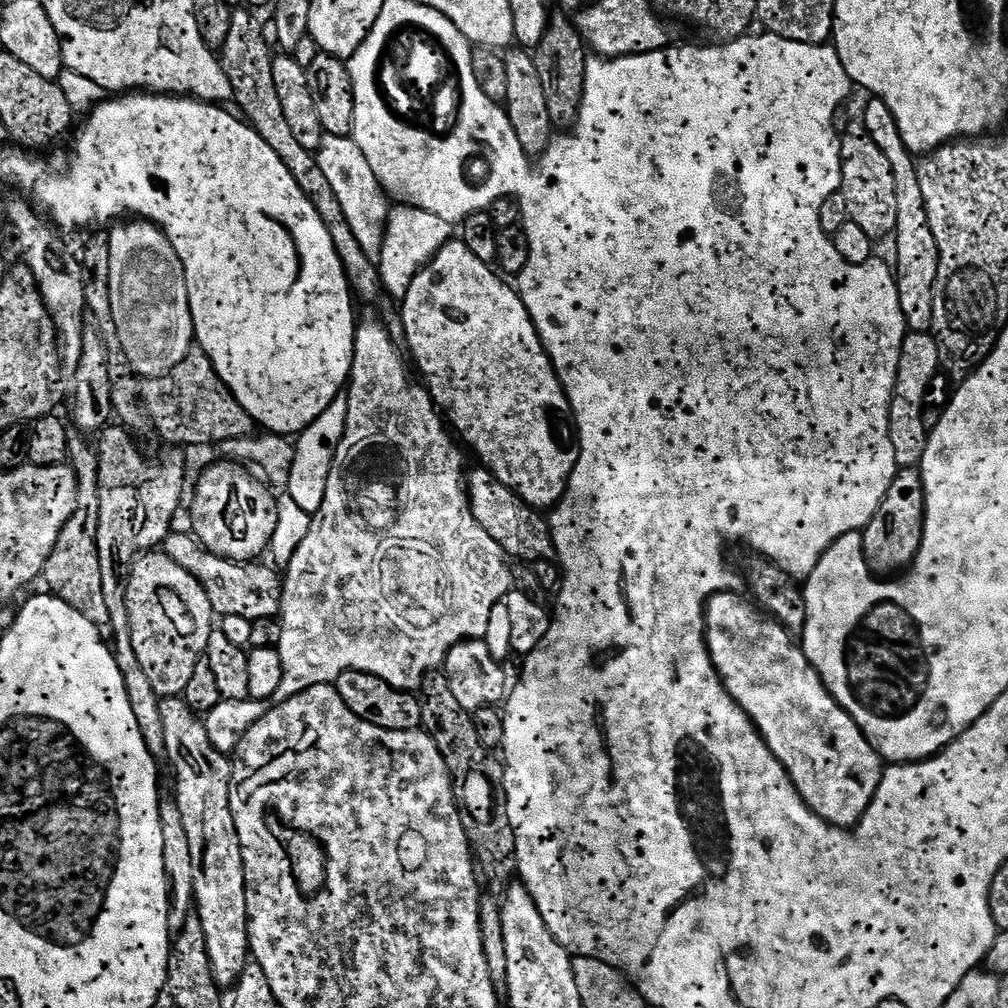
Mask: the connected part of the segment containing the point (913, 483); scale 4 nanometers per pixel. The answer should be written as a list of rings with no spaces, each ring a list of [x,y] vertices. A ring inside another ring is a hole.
[[[919,467],[901,468],[893,475],[890,490],[878,506],[878,514],[864,527],[864,557],[876,574],[896,574],[899,568],[907,569],[916,559],[924,537],[924,480]]]

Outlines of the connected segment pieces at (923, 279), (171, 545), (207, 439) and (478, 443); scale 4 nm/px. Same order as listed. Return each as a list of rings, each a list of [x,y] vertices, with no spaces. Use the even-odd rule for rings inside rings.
[[[875,98],[869,99],[864,108],[863,131],[886,154],[890,170],[894,170],[894,182],[898,186],[898,226],[894,233],[896,240],[896,264],[894,275],[898,286],[898,302],[902,302],[902,314],[908,332],[928,332],[932,327],[934,314],[934,282],[938,278],[940,251],[934,242],[934,230],[930,230],[930,218],[926,214],[926,198],[922,198],[922,186],[918,186],[917,161],[913,153],[902,142],[898,122],[890,114],[890,106]]]
[[[173,531],[164,539],[162,550],[170,558],[174,558],[174,562],[178,562],[182,570],[198,578],[198,582],[210,598],[210,606],[217,617],[233,615],[250,621],[264,617],[279,617],[282,576],[275,567],[267,563],[260,564],[264,562],[227,560],[225,556],[209,552],[195,535],[185,532]]]
[[[198,346],[193,347],[170,374],[145,379],[140,386],[140,400],[151,427],[164,428],[164,436],[172,446],[218,446],[227,440],[243,440],[254,432],[251,414],[237,402],[214,370],[210,358]]]
[[[462,239],[449,240],[417,274],[414,282],[410,282],[410,290],[402,301],[402,340],[412,351],[411,363],[416,363],[424,375],[422,384],[433,404],[443,413],[454,432],[456,427],[455,435],[480,455],[479,463],[531,508],[552,510],[568,488],[568,479],[578,455],[572,407],[550,358],[544,352],[534,322],[520,300],[519,291],[513,285],[511,288],[503,284],[499,280],[501,277],[492,270],[489,264],[474,256]]]

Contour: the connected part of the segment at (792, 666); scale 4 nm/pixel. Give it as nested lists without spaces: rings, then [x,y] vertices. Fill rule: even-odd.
[[[736,590],[708,597],[704,609],[704,631],[716,673],[724,681],[724,689],[732,695],[734,702],[738,702],[740,709],[752,719],[752,725],[762,734],[774,758],[782,762],[808,809],[827,824],[851,830],[866,814],[884,777],[885,765],[854,718],[850,718],[847,710],[828,693],[822,678],[806,658],[803,647],[792,641],[795,640],[793,633],[779,620],[761,611],[751,599],[748,600],[743,600]]]

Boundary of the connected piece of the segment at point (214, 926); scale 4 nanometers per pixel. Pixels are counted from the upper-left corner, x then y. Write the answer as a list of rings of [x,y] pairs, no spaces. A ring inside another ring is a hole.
[[[181,697],[161,699],[160,709],[167,759],[172,760],[172,768],[176,771],[174,802],[178,810],[182,810],[182,823],[194,861],[194,914],[199,917],[202,932],[206,934],[206,952],[210,954],[216,983],[228,990],[240,983],[240,975],[250,963],[242,846],[230,810],[234,764],[225,753],[214,750],[203,719]]]

